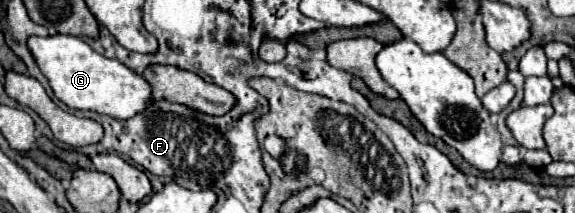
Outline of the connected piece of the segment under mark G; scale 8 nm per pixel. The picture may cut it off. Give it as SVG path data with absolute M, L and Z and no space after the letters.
M60 33L32 37L28 39L28 47L36 57L40 71L50 81L54 95L72 109L90 109L114 119L130 119L152 105L152 87L144 77L122 65L118 59L108 59L96 53L80 37Z

